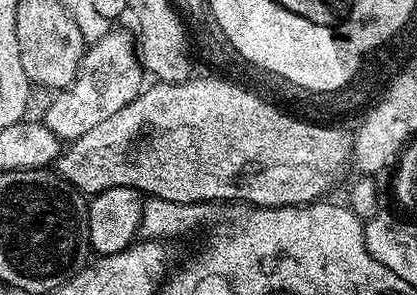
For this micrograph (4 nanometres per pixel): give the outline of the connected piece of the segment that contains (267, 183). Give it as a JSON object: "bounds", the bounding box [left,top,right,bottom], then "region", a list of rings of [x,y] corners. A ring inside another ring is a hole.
{"bounds":[54,76,352,208],"region":[[[200,76],[189,78],[177,84],[161,84],[152,82],[145,87],[134,102],[122,106],[118,114],[105,118],[103,122],[98,122],[98,126],[93,126],[91,130],[86,130],[82,138],[71,141],[61,151],[56,159],[54,168],[60,173],[66,182],[70,182],[79,192],[94,197],[102,190],[110,190],[114,186],[130,186],[137,188],[141,194],[148,198],[174,202],[175,204],[203,204],[211,205],[211,200],[241,200],[244,206],[255,206],[256,208],[295,208],[297,206],[307,206],[323,201],[324,196],[340,179],[344,176],[344,171],[352,164],[352,136],[344,133],[338,126],[325,126],[320,122],[313,122],[311,119],[301,118],[296,114],[289,114],[283,107],[269,102],[259,91],[251,92],[248,88],[243,88],[240,84],[235,84],[232,80],[223,80],[220,76]]]}

